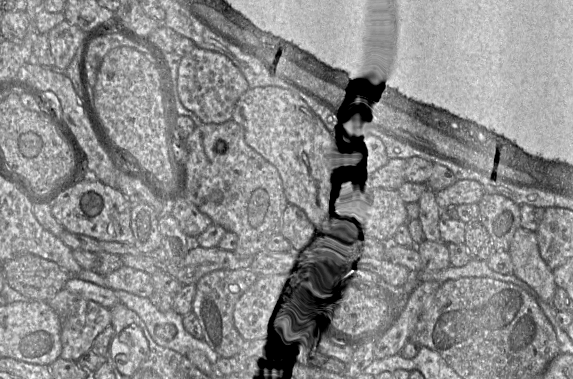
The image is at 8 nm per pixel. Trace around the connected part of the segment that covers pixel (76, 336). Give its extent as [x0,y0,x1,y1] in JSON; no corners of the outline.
[47,289,111,361]

